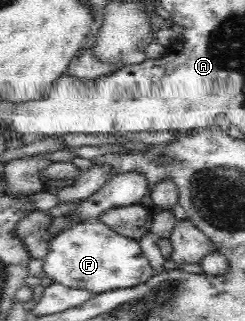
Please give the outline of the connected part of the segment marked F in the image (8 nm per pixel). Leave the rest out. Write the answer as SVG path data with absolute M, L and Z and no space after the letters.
M81 222L54 236L43 259L43 271L54 283L95 294L139 285L155 273L138 241L119 235L101 222Z

